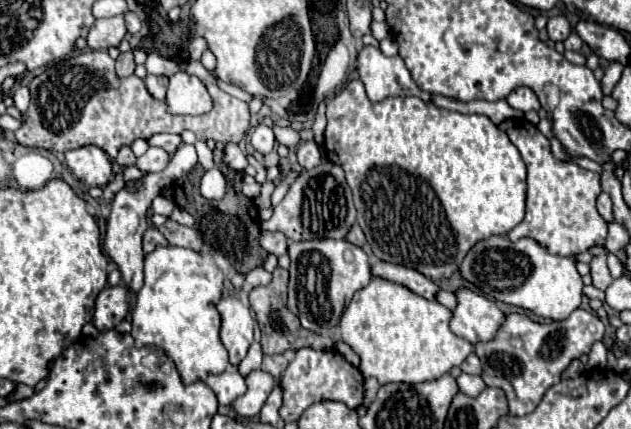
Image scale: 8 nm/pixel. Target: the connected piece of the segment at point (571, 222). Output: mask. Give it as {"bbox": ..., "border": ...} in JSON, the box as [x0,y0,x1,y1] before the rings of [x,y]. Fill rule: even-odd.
{"bbox":[501,119,607,261],"border":[[[527,119],[505,121],[501,129],[511,143],[519,149],[527,165],[527,209],[523,221],[509,231],[509,239],[515,243],[523,237],[531,237],[547,247],[549,253],[575,261],[577,253],[589,247],[605,247],[607,223],[595,209],[595,201],[601,193],[599,173],[587,171],[575,163],[559,161],[551,153],[551,143],[535,125]]]}

